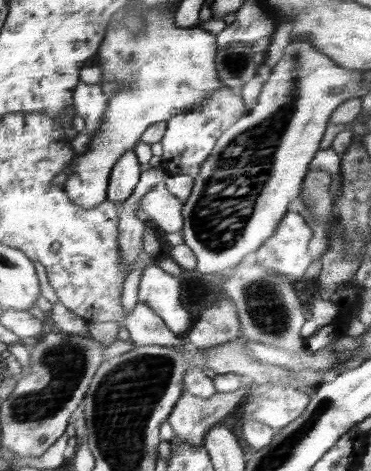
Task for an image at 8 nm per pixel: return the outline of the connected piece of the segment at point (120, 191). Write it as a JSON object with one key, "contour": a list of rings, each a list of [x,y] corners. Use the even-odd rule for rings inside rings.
{"contour":[[[135,149],[128,151],[114,167],[109,199],[118,201],[120,204],[126,202],[134,195],[145,171],[145,166],[138,158],[138,152]]]}

